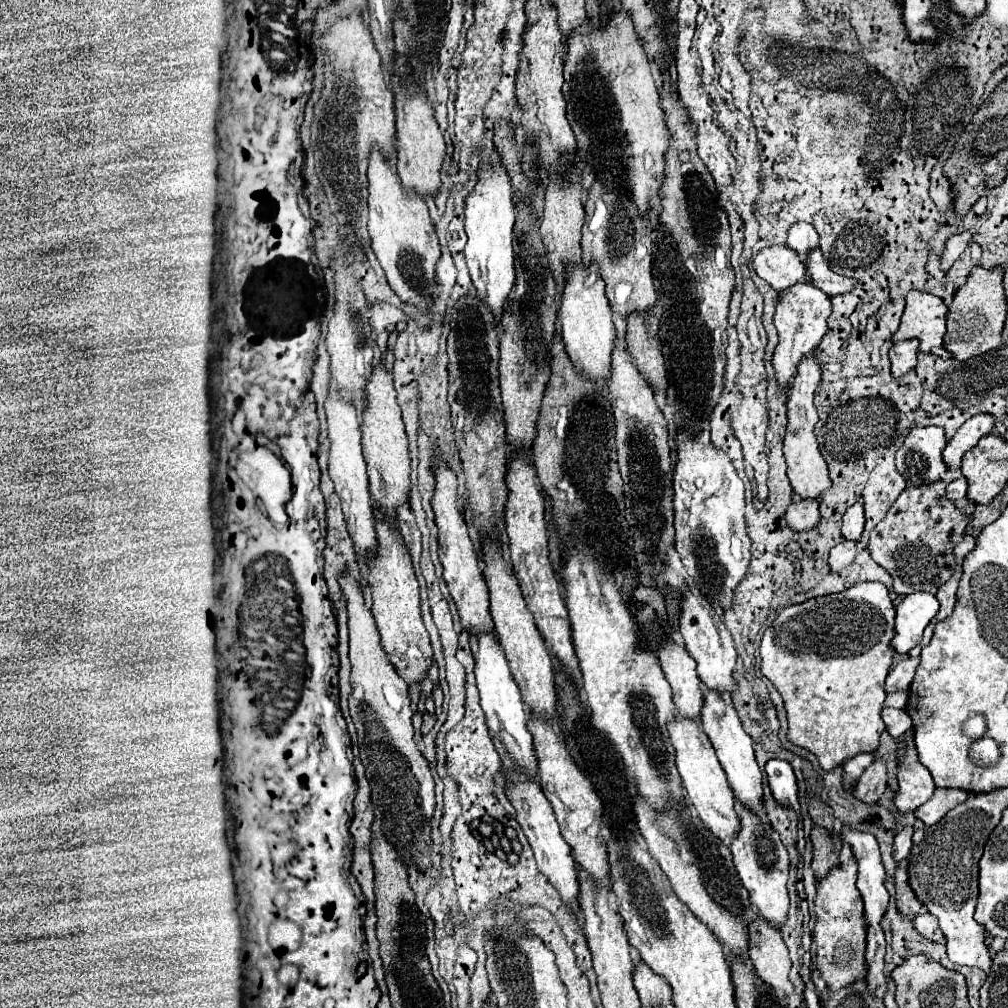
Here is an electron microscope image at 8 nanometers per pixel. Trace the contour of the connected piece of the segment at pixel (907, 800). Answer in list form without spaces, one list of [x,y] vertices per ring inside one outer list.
[[[907,731],[905,737],[909,739],[907,743],[907,757],[899,765],[899,789],[893,795],[893,803],[901,813],[915,811],[919,805],[929,801],[935,791],[935,783],[931,773],[917,761],[915,753],[915,743],[913,743],[913,731]]]

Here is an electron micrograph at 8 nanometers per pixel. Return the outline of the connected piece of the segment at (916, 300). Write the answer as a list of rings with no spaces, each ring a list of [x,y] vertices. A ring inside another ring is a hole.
[[[911,291],[901,317],[901,325],[893,335],[893,343],[917,339],[919,349],[929,353],[933,347],[943,345],[947,307],[941,297],[925,291]]]

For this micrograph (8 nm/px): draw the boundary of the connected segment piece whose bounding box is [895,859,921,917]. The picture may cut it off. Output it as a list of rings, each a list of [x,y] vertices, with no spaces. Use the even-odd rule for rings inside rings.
[[[907,859],[899,863],[895,873],[895,891],[897,891],[897,911],[909,917],[915,917],[921,909],[921,903],[917,901],[913,889],[907,881]]]

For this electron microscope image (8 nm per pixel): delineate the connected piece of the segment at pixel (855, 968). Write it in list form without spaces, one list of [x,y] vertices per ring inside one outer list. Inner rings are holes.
[[[855,859],[849,861],[847,867],[835,867],[829,871],[825,879],[817,885],[815,897],[815,963],[821,979],[827,983],[831,993],[855,983],[861,979],[865,971],[865,921],[863,921],[863,901],[859,889],[855,887],[857,881],[857,863]]]

